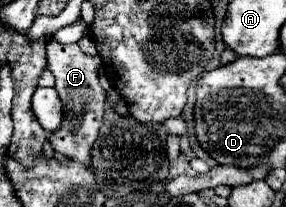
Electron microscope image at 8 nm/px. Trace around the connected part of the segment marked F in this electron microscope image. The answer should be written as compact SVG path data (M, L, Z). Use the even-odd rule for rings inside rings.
M55 39L47 43L47 67L55 75L55 89L63 103L63 123L57 131L49 135L49 143L53 151L69 155L81 165L91 163L91 145L97 139L101 121L103 121L103 105L105 105L105 89L99 85L97 71L103 67L99 55L85 55L77 43L61 45Z

